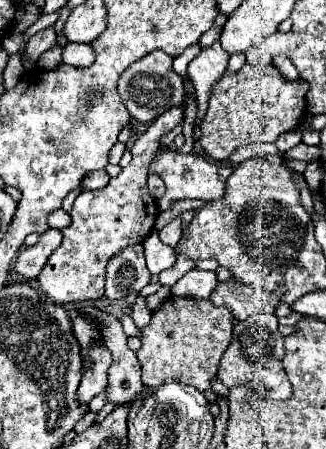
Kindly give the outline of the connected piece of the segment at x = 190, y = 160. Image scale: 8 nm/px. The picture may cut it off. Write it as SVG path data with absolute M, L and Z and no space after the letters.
M160 148L152 160L150 160L150 174L158 174L166 184L166 194L158 200L158 210L168 210L170 202L182 200L182 198L202 198L202 200L216 200L224 194L226 178L232 174L232 168L220 166L216 162L210 162L198 154L180 154L178 150Z

